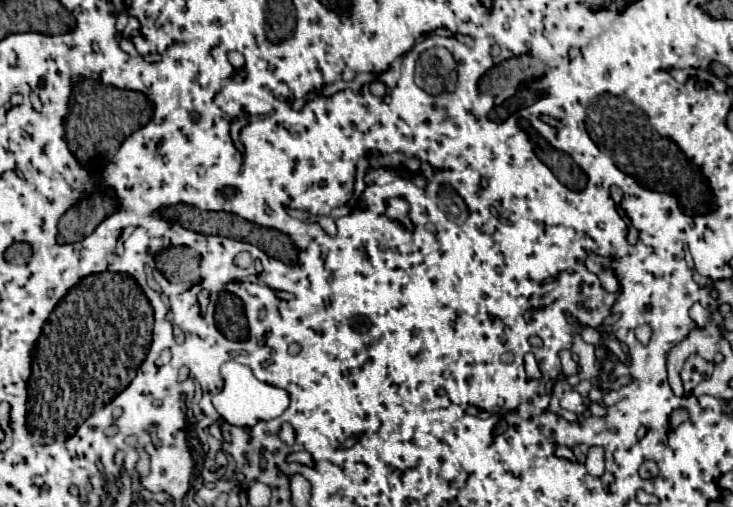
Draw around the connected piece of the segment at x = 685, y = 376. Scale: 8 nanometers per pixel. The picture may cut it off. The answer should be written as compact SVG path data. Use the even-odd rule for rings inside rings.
M691 355L685 365L683 365L683 371L681 371L681 379L683 379L683 387L687 391L691 391L699 381L705 381L709 379L713 371L713 363L707 363L705 359L701 359L699 355Z

